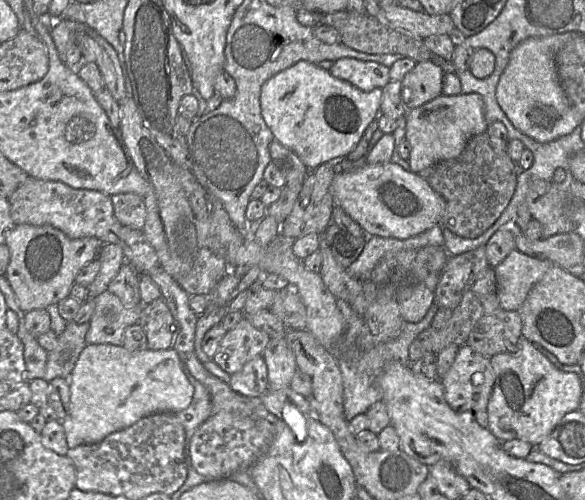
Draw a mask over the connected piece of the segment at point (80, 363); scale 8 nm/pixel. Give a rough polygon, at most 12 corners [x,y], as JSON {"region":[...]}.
{"region":[[86,345],[67,445],[94,444],[194,388],[174,348]]}

